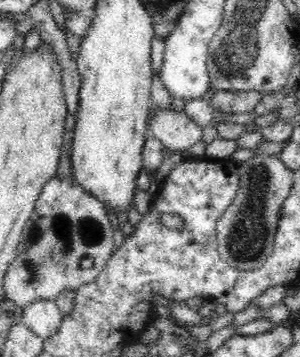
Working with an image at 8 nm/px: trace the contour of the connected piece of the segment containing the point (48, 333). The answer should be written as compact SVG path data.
M38 300L24 308L21 322L45 340L59 332L63 319L56 301Z

